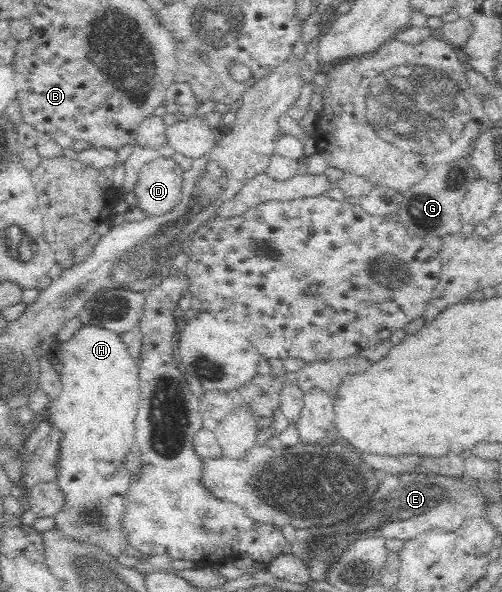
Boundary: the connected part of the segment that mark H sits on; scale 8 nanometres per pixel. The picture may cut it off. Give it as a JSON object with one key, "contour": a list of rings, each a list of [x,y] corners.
{"contour":[[[85,323],[71,336],[59,338],[51,358],[59,360],[61,368],[58,371],[62,390],[57,399],[49,402],[46,418],[63,431],[61,460],[59,460],[61,472],[57,482],[67,493],[69,500],[67,506],[54,516],[56,527],[75,539],[89,539],[97,543],[115,557],[121,556],[125,553],[125,550],[121,550],[121,536],[123,536],[120,523],[121,494],[125,494],[128,485],[128,482],[125,484],[125,478],[129,478],[130,473],[122,465],[122,456],[127,448],[134,444],[131,424],[133,424],[133,414],[137,414],[139,365],[130,356],[127,344],[123,342],[119,332],[99,323]]]}

